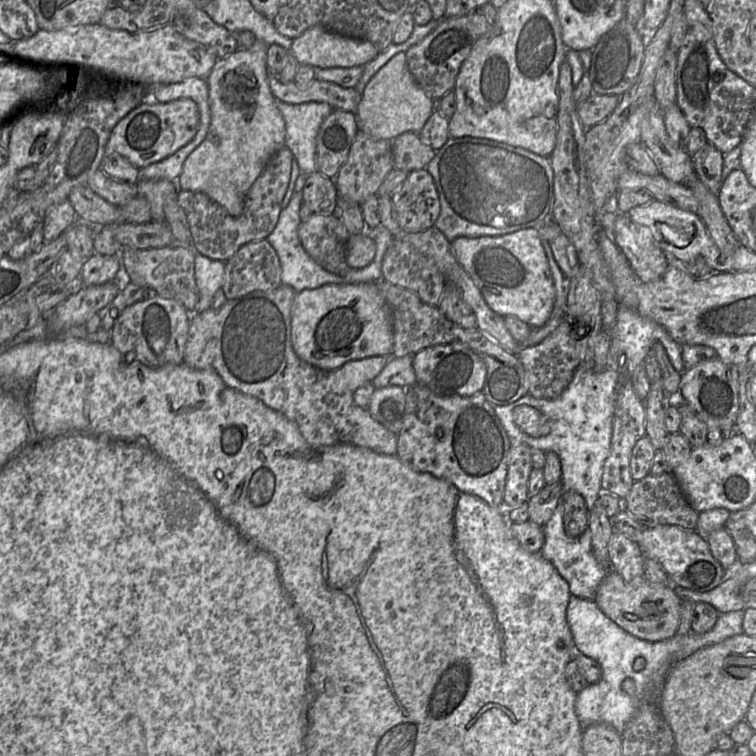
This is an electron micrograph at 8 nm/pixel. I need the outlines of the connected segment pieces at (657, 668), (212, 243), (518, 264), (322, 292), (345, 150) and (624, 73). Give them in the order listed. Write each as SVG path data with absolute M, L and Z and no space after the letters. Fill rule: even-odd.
M571 595L566 609L566 618L576 653L595 660L602 671L599 682L587 685L577 694L575 712L580 726L585 730L595 723L607 723L620 734L635 714L642 698L660 705L667 676L676 663L689 657L698 649L744 633L744 609L719 614L714 627L704 634L692 632L687 635L675 635L658 642L649 642L629 634L608 618L594 600ZM625 678L633 679L635 695L629 695L623 690L622 683Z
M287 146L273 155L248 190L240 216L232 216L205 193L178 190L177 201L185 212L192 234L191 248L211 259L226 262L241 246L266 239L274 230L282 210L281 203L289 185L293 157Z
M529 228L501 236L457 237L450 244L456 260L495 313L503 317L515 316L532 328L541 327L548 321L556 291L537 229Z
M377 282L326 284L298 292L291 310L291 341L296 355L321 370L335 370L348 361L390 356L392 314Z
M334 109L321 124L316 138L317 170L334 179L347 161L351 144L359 131L356 115Z
M622 18L594 46L588 75L592 94L621 97L634 84L644 57L644 41L635 26Z

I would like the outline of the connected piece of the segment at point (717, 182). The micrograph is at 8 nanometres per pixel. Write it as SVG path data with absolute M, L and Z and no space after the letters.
M707 142L692 156L694 170L699 180L716 195L722 185L723 155Z

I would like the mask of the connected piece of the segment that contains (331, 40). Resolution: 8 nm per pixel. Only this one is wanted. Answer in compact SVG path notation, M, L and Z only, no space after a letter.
M321 25L309 27L294 38L289 52L294 55L298 64L320 68L364 66L379 54L379 50L370 41L342 36Z

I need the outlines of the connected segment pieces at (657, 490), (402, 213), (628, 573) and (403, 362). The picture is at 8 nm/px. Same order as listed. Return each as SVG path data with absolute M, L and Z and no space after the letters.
M670 471L660 475L649 473L644 479L635 481L622 504L623 509L647 529L669 525L697 532L699 513L690 506Z
M425 169L409 172L403 184L391 195L400 227L407 233L419 233L434 227L440 214L440 200L433 177Z
M613 531L609 543L611 571L625 581L645 576L643 553L639 545L626 535Z
M414 355L391 357L383 370L372 380L375 389L388 386L407 388L414 385L416 383L416 375L413 369Z

